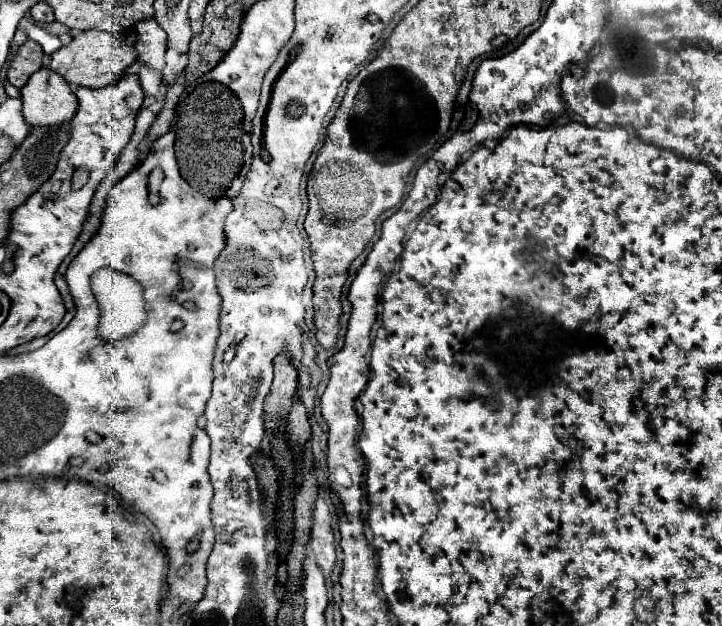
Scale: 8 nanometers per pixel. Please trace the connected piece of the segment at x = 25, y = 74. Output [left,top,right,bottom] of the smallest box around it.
[8,40,44,88]

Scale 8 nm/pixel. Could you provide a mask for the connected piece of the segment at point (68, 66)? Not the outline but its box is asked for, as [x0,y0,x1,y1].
[50,28,136,88]

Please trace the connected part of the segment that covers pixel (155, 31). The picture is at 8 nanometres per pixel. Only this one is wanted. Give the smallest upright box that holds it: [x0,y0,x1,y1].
[136,18,166,70]

